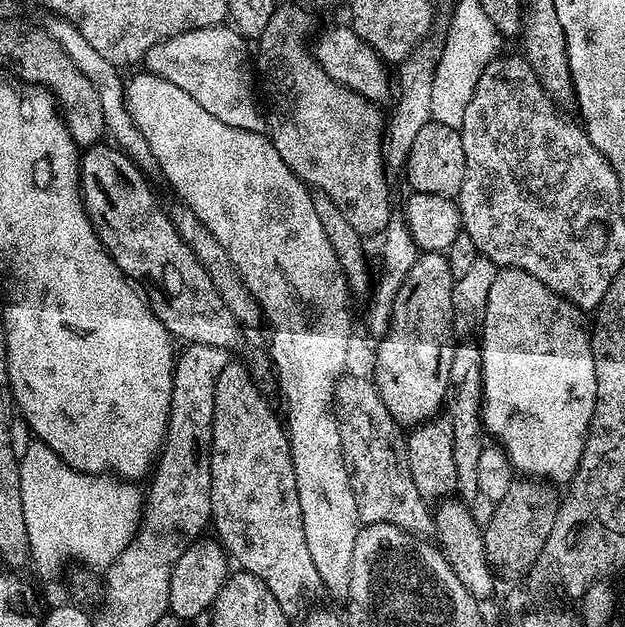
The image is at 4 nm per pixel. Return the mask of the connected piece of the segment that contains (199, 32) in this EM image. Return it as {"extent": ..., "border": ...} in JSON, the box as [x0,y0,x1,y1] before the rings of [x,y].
{"extent":[145,24,265,133],"border":[[[230,24],[214,25],[213,27],[201,27],[193,31],[185,31],[165,39],[161,43],[154,45],[149,50],[145,58],[146,72],[157,75],[161,79],[169,79],[181,91],[185,91],[213,119],[221,119],[221,123],[229,123],[229,127],[237,127],[241,131],[253,131],[254,133],[263,133],[265,121],[259,118],[259,105],[255,102],[255,85],[251,82],[251,69],[247,66],[247,45],[248,42],[239,30]]]}

